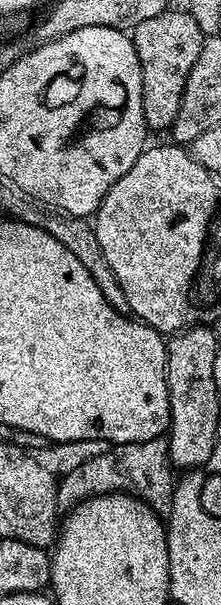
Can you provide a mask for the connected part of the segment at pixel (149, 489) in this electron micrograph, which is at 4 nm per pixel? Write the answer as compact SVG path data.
M167 438L151 439L141 443L118 443L102 457L90 457L70 476L72 491L64 485L56 488L56 506L61 512L71 511L82 497L131 493L157 515L166 517L172 511L172 488L174 486L172 458L168 456Z

